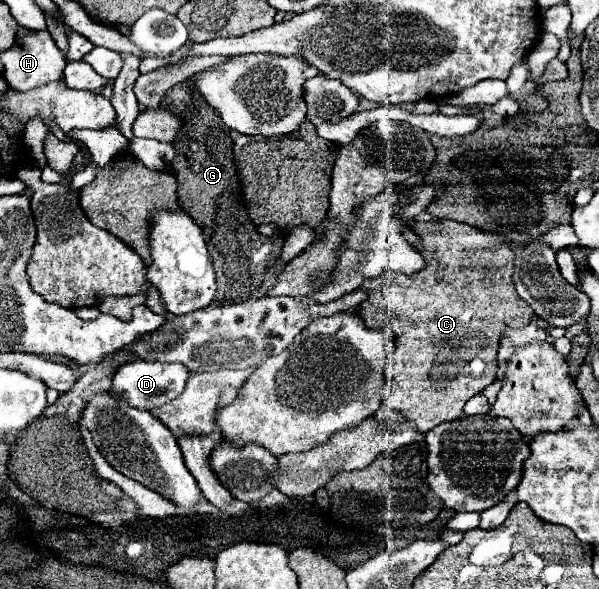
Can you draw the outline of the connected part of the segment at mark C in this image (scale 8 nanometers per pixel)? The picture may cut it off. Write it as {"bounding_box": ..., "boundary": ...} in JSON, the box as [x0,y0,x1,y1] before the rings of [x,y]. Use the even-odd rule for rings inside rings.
{"bounding_box":[359,220,535,432],"boundary":[[[419,220],[413,222],[413,230],[423,238],[419,252],[427,266],[413,276],[383,272],[373,280],[365,280],[361,288],[369,292],[369,300],[359,306],[359,312],[369,328],[385,328],[393,334],[395,348],[387,364],[387,392],[383,404],[397,410],[419,432],[427,432],[441,422],[463,416],[465,402],[495,380],[495,356],[501,332],[507,326],[525,326],[535,316],[533,308],[517,294],[511,278],[515,252],[507,244],[497,242],[493,234],[455,220]]]}

